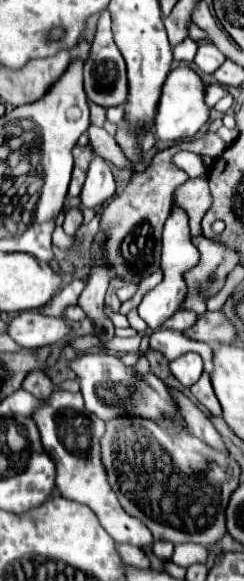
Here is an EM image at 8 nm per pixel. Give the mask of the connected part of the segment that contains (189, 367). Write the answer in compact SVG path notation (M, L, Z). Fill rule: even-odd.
M185 353L175 361L171 361L169 369L183 387L191 387L203 373L203 361L197 353Z

